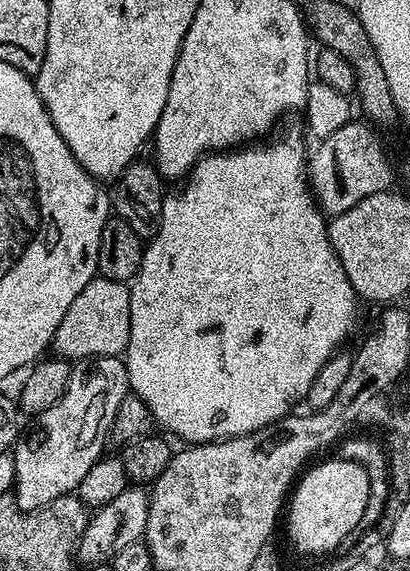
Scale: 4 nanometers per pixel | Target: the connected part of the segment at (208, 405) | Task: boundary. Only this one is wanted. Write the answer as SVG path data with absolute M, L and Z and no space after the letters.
M296 129L290 130L288 137L272 140L200 158L183 178L184 186L177 193L169 192L165 196L162 223L145 244L142 263L130 282L130 343L122 354L129 390L150 407L153 422L159 428L161 425L165 434L177 433L184 443L204 445L207 441L223 441L225 437L241 437L289 416L297 408L295 405L307 398L314 375L318 375L333 353L343 346L340 344L347 339L356 321L358 298L330 243L328 221L308 184L304 141Z

